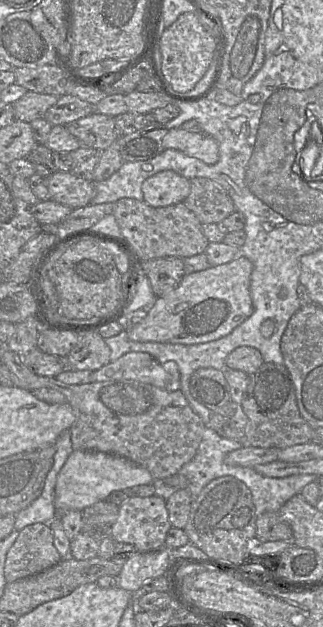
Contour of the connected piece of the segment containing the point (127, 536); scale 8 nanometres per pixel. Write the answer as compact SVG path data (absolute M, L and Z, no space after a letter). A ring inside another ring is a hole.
M155 495L130 497L119 506L118 518L105 534L133 545L137 552L152 552L164 548L171 527L166 500Z

